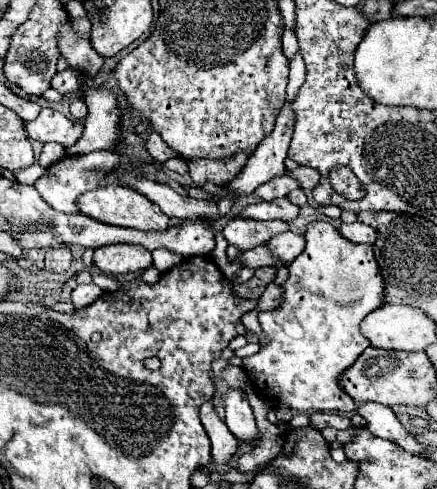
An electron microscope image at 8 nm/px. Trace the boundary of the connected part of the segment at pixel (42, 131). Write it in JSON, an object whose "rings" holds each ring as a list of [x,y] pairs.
{"rings":[[[44,107],[34,121],[24,123],[24,129],[26,129],[30,139],[42,141],[42,143],[54,141],[54,143],[60,143],[64,147],[70,147],[70,145],[74,145],[78,141],[84,127],[80,123],[74,125],[62,113]]]}

